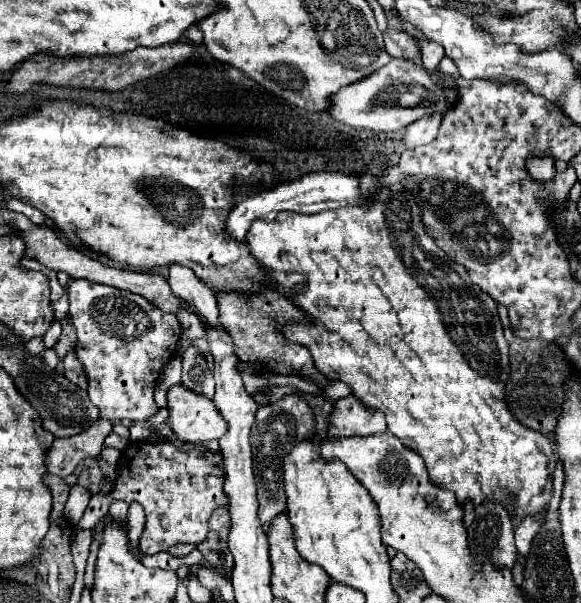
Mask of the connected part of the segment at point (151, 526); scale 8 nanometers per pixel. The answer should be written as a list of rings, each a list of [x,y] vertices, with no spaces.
[[[131,441],[117,461],[115,489],[111,489],[109,495],[95,495],[77,525],[81,529],[95,529],[97,523],[101,523],[107,517],[107,511],[113,501],[129,501],[129,503],[135,501],[135,503],[143,505],[145,515],[147,515],[145,529],[139,537],[139,549],[145,555],[169,551],[169,547],[179,545],[179,543],[199,545],[201,541],[205,541],[205,537],[209,533],[209,517],[213,515],[213,511],[217,507],[229,507],[229,497],[223,493],[223,481],[225,481],[225,471],[223,471],[221,453],[213,453],[203,445],[195,445],[195,443],[175,445],[171,441],[161,441],[161,443],[157,443],[157,441],[141,441],[141,443]]]

